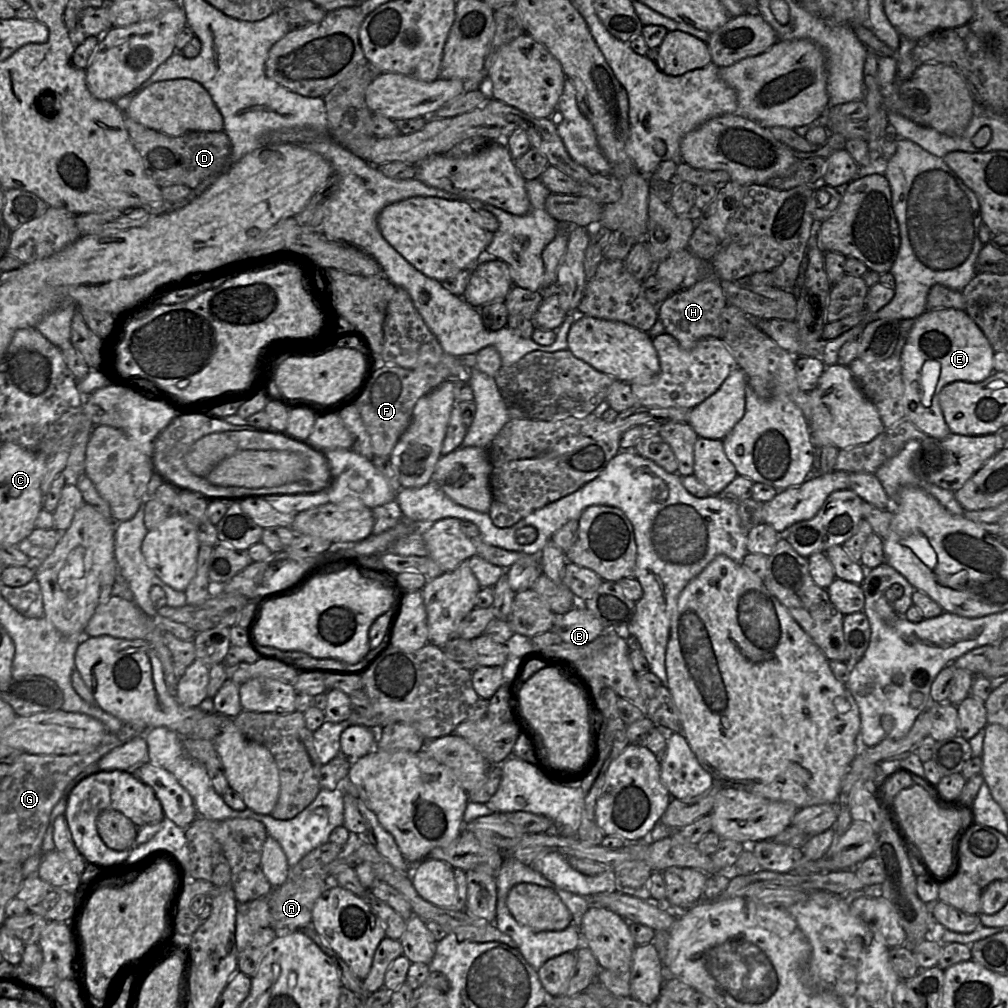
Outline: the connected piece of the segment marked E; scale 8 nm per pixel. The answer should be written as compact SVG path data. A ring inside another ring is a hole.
M940 308L923 313L915 320L901 355L905 419L935 439L945 439L953 434L940 407L941 390L954 381L982 382L989 378L994 373L994 354L995 350L989 340L965 310ZM929 360L931 362L927 370L922 372L923 364Z

